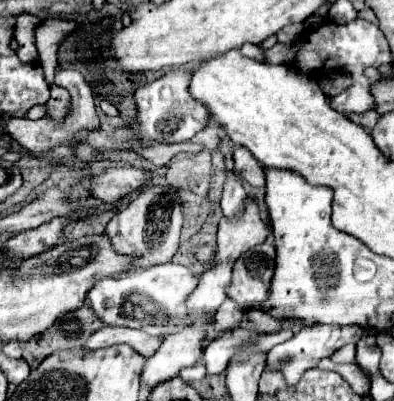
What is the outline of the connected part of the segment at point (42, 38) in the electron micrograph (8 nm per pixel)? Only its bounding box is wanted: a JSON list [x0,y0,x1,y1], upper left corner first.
[34,20,74,84]

